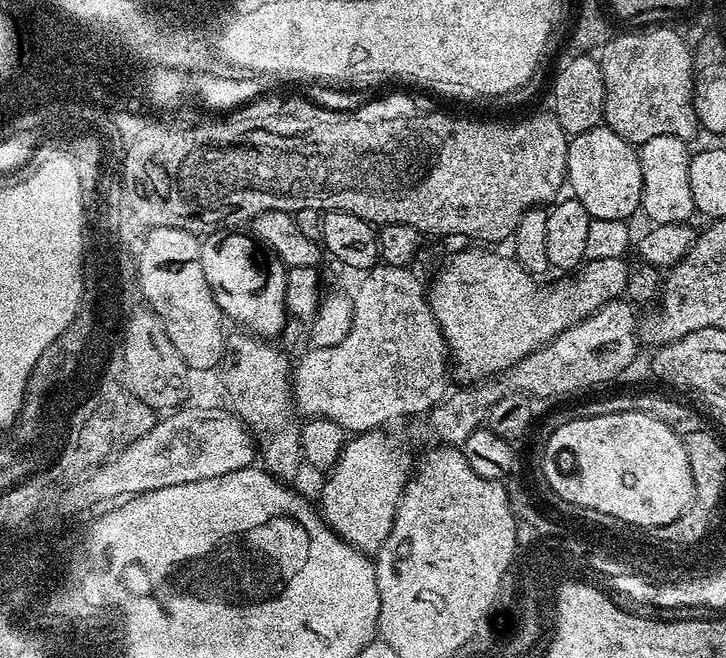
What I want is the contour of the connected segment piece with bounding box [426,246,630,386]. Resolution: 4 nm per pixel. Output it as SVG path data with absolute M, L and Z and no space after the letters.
M468 246L468 247L472 247L472 248L464 248L461 250L461 252L454 253L453 256L450 257L449 260L445 262L444 269L442 269L441 272L438 273L437 276L433 278L432 285L429 283L426 288L428 305L430 306L430 310L434 314L434 318L436 319L436 321L440 323L440 329L442 330L442 334L444 335L444 340L448 344L448 355L450 357L451 375L455 377L455 379L457 376L457 378L460 379L459 383L464 386L467 386L473 382L483 382L485 380L491 380L493 378L499 377L501 374L507 372L508 369L513 368L514 365L516 365L518 362L522 362L522 358L526 358L530 354L534 354L534 350L538 350L542 346L546 346L558 334L562 334L562 332L566 330L567 328L569 328L570 326L574 326L578 322L582 322L582 318L586 318L590 314L594 314L595 312L597 312L598 309L600 309L600 307L602 307L603 304L605 304L606 302L610 302L611 300L621 299L621 297L623 297L625 293L627 293L628 291L628 273L630 271L630 264L629 264L629 261L625 259L625 257L623 256L619 256L618 258L602 258L601 260L588 260L587 263L585 263L583 267L581 267L579 270L573 271L571 274L565 275L565 276L568 276L565 278L565 280L556 280L553 282L553 284L544 284L548 282L538 282L537 277L530 275L530 273L528 273L526 269L524 269L524 267L521 266L520 263L518 263L518 261L516 261L515 255L508 254L508 256L503 256L502 253L496 252L500 250L493 250L491 247L488 247L488 246Z

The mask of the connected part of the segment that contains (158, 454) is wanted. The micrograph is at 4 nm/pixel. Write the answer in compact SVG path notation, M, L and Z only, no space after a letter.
M181 406L169 411L165 420L157 419L151 428L141 431L132 438L128 452L116 460L116 464L108 464L108 468L100 468L88 484L80 484L76 492L72 492L72 504L92 504L92 500L104 500L104 496L116 496L116 492L126 492L129 496L141 496L140 488L162 490L164 486L182 486L186 482L202 482L206 478L218 478L222 474L230 474L234 470L249 467L257 459L258 445L248 430L247 424L234 413L224 409L196 409Z

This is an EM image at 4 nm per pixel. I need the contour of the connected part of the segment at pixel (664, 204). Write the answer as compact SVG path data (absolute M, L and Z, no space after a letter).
M658 134L658 138L650 138L650 142L639 145L640 165L642 166L642 198L640 206L643 215L652 219L653 225L657 224L687 224L697 215L694 206L694 197L690 191L690 155L689 141L671 136L670 134Z

